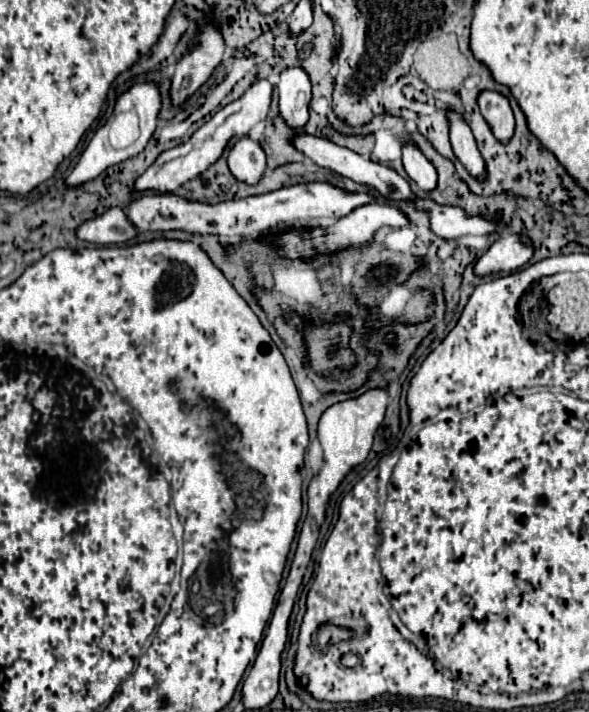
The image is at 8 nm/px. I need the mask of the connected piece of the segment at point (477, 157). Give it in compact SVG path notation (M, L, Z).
M453 113L451 121L451 145L457 161L461 161L461 165L469 171L469 175L475 177L477 181L485 181L487 177L485 159L477 149L471 129L465 125L465 121L461 121L461 117L457 117L457 113Z

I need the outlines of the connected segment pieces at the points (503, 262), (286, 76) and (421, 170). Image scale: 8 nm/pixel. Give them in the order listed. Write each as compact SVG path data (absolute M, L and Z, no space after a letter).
M505 235L491 243L491 247L475 261L473 273L479 277L491 273L511 273L523 267L533 255L533 247L527 245L519 235Z
M285 69L279 79L279 117L291 129L305 127L309 119L311 81L303 69Z
M411 143L403 145L403 165L405 165L407 175L413 179L413 183L421 191L429 193L429 191L433 191L437 187L437 171L435 171L435 167Z

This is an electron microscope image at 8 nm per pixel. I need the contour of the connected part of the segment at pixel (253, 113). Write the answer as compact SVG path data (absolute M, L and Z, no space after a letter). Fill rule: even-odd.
M255 81L247 93L229 103L227 107L223 107L219 113L215 113L201 129L197 129L191 139L179 147L173 147L169 151L163 151L155 163L135 181L133 191L157 191L157 193L175 193L183 183L195 179L197 175L201 175L205 169L209 169L223 153L223 149L227 147L227 143L233 137L245 137L259 121L263 121L267 117L271 105L271 85L269 81Z

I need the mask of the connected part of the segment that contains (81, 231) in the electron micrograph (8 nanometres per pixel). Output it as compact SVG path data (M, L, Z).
M121 207L109 209L105 215L85 221L77 229L79 239L95 245L119 245L119 243L131 241L135 235L137 235L137 229L127 219L125 209Z

